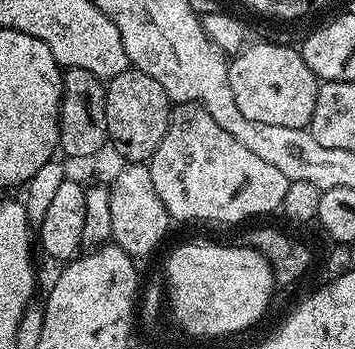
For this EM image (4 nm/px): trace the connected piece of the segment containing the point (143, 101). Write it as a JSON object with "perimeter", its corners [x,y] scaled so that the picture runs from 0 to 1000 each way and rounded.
{"perimeter":[[[366,195],[335,218],[304,226],[296,295],[313,418],[352,450],[355,467],[417,467],[476,364],[482,295],[470,264],[459,264],[459,241],[448,241],[448,229],[425,229],[425,218],[414,218],[397,201]]]}

